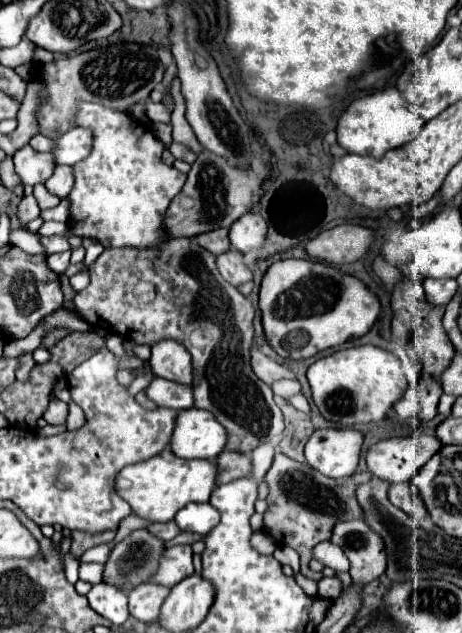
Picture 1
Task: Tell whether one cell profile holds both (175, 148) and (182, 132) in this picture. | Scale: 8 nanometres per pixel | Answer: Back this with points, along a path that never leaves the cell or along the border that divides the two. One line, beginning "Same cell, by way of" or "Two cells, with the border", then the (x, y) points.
Two cells, with the border (173, 142), (182, 143), (183, 145), (189, 146), (196, 154), (198, 154)

